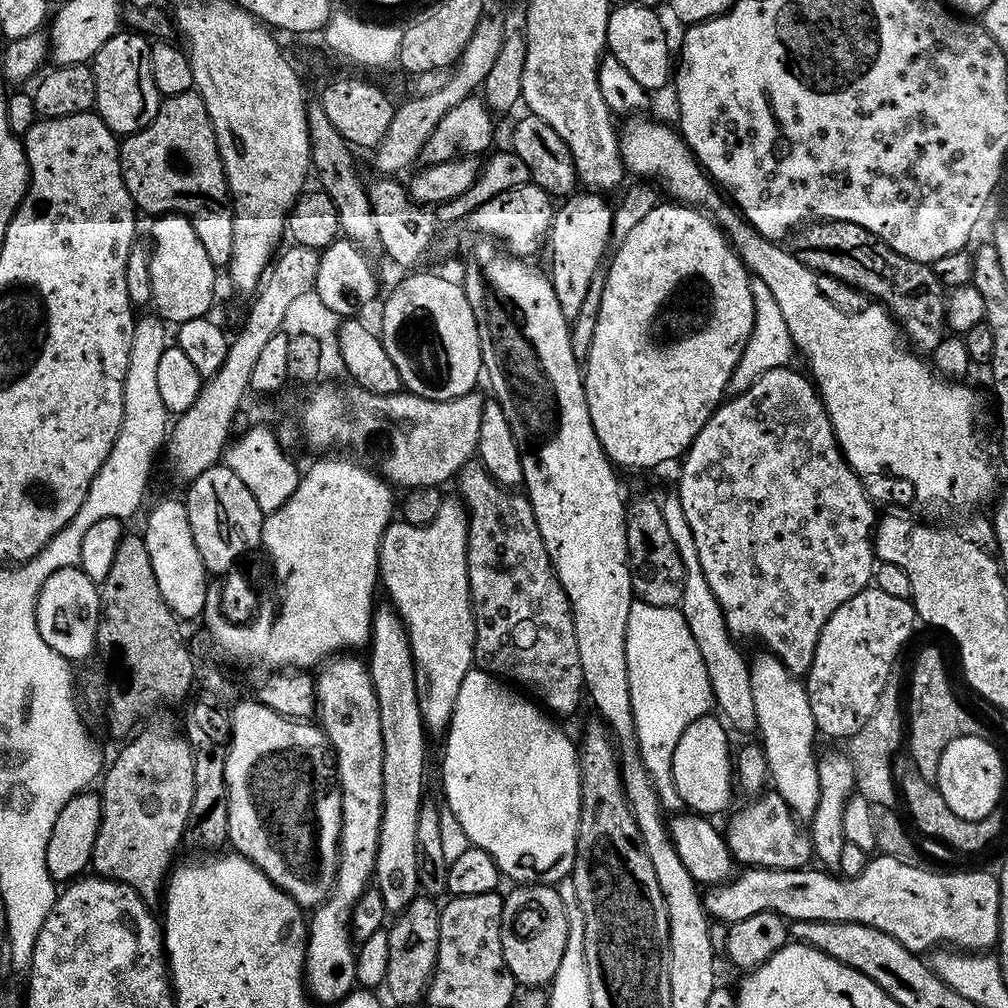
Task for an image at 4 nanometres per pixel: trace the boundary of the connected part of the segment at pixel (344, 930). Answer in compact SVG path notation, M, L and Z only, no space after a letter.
M337 655L329 659L314 676L316 707L320 716L318 724L323 728L328 746L334 753L342 798L336 885L307 921L304 987L317 1005L339 1005L357 987L357 945L352 930L352 908L373 883L376 851L379 853L382 848L382 722L378 722L378 698L374 694L372 675L368 672L367 663L356 656L359 655Z

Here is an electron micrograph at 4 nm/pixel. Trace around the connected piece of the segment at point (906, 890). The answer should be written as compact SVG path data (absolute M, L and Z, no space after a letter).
M883 854L873 855L862 874L847 878L815 867L794 870L745 867L741 876L733 875L723 884L711 885L703 893L704 910L713 921L721 920L724 926L737 924L763 912L773 912L788 922L829 920L865 924L890 934L890 938L902 942L902 946L917 954L924 954L924 951L927 953L941 946L980 954L991 949L988 947L991 944L993 947L1000 939L1000 882L993 873L991 876L988 872L927 872L927 867L906 866L906 862L898 862L898 858Z

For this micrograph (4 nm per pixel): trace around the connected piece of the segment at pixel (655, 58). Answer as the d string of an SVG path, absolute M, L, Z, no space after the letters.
M620 4L611 9L608 13L608 25L606 26L606 48L618 62L622 62L622 67L630 73L630 78L638 82L649 94L656 94L659 88L669 87L674 76L674 56L666 48L665 31L658 20L658 12L655 7L647 8L644 4Z

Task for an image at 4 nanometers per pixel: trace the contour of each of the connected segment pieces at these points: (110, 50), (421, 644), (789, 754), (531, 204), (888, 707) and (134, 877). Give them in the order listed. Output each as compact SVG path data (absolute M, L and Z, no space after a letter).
M121 30L115 32L102 45L102 50L93 56L90 61L90 67L94 76L94 84L97 87L96 105L94 111L96 115L106 122L106 126L111 132L116 133L117 137L133 136L136 132L141 132L158 114L162 103L162 97L158 86L154 86L154 70L150 70L150 54L152 53L152 44L147 35L141 34L136 30Z
M455 495L444 496L442 506L429 524L407 524L402 518L393 519L380 536L380 567L378 580L388 591L387 603L396 609L410 642L414 658L418 706L422 710L425 729L429 733L443 733L452 723L454 702L458 702L458 686L466 674L473 671L476 619L472 613L472 599L468 585L466 550L468 549L468 513Z
M760 650L756 657L751 657L748 670L757 710L758 740L768 763L771 787L787 802L796 817L804 822L811 821L818 806L818 794L814 790L818 782L818 758L812 754L818 733L814 714L810 710L808 689L793 677L777 656L767 650Z
M529 182L490 198L490 202L482 202L482 206L478 206L472 213L470 223L476 228L481 228L484 231L481 233L503 242L507 251L521 258L528 258L531 257L531 252L539 250L543 240L545 243L552 226L553 215L554 204L548 193Z
M893 690L880 695L878 706L874 714L853 736L847 737L846 754L854 766L854 778L856 779L855 791L865 796L869 804L881 804L887 808L896 808L898 804L898 780L892 777L892 759L896 751L902 748L902 741L906 736L906 720L902 715L902 696Z
M140 728L144 736L140 735L138 731L131 737L132 744L128 744L116 757L112 760L112 765L105 767L102 772L102 781L104 785L98 788L98 795L100 797L100 805L102 806L102 818L98 826L98 838L94 838L94 850L92 851L92 863L90 865L91 871L97 876L105 876L107 880L117 880L126 886L133 888L139 896L144 900L144 903L152 906L161 899L162 893L166 887L166 881L174 867L172 859L176 856L176 851L179 850L180 844L182 848L182 841L186 836L186 829L188 827L188 819L190 818L190 806L194 802L194 758L192 751L188 745L187 739L178 732L145 732Z

